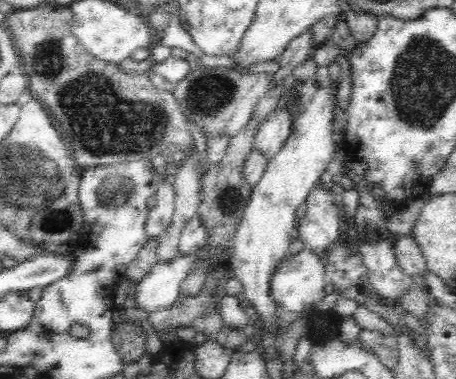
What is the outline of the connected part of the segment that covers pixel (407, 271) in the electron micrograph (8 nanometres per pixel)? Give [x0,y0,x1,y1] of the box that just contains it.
[392,233,427,277]

